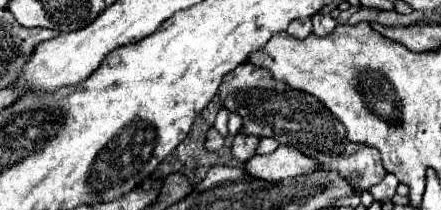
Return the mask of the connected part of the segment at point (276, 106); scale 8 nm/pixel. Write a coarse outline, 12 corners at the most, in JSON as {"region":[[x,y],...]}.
{"region":[[243,63],[219,87],[243,133],[273,137],[361,193],[387,171],[305,91]]}

